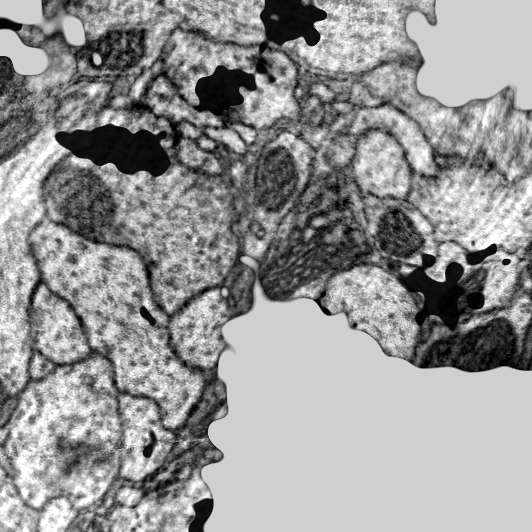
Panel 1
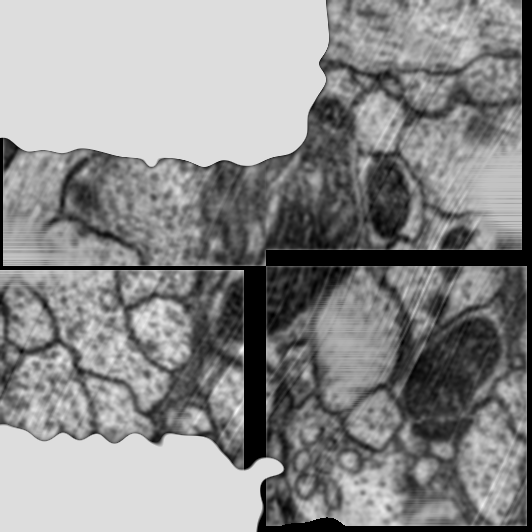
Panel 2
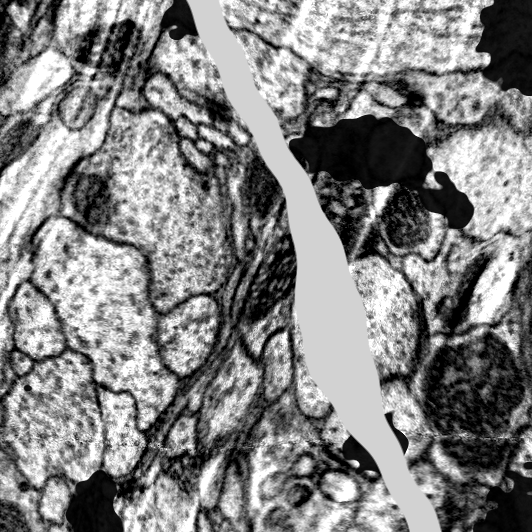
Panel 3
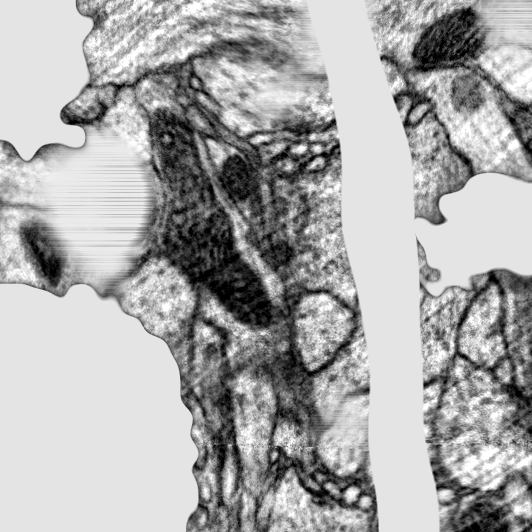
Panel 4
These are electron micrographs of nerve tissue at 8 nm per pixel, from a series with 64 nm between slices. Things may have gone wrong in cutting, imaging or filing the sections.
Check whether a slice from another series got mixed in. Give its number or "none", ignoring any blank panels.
none

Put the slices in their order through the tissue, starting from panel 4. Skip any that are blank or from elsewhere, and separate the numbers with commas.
4, 2, 3, 1

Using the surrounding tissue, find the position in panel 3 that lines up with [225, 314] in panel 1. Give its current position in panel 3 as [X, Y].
[217, 320]

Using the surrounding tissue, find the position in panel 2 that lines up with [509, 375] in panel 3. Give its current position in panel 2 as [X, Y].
[489, 352]

